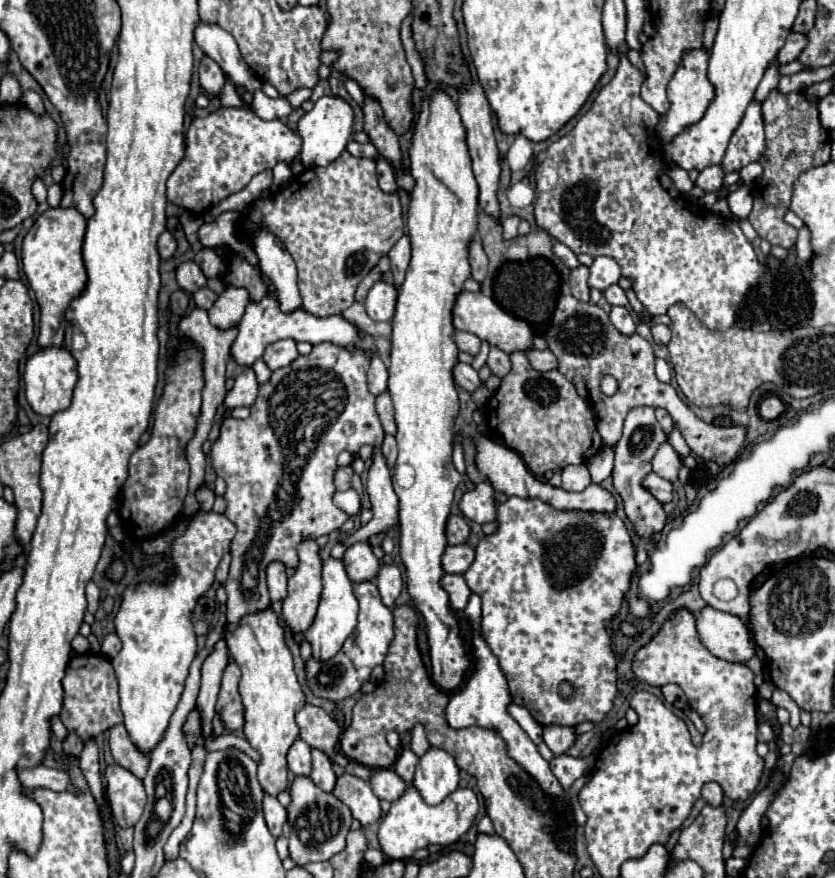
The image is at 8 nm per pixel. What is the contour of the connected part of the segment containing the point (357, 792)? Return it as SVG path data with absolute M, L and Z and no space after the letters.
M350 773L338 777L336 787L332 791L342 803L346 803L352 811L352 817L362 823L362 827L376 823L382 817L380 801L372 793L368 781L362 781Z

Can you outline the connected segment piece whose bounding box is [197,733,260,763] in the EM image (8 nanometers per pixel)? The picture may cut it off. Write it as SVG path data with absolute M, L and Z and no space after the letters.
M223 733L211 743L205 743L204 739L201 737L198 740L197 745L204 746L208 752L236 748L245 752L246 755L250 755L256 763L260 763L260 753L253 749L246 739L239 737L234 733Z

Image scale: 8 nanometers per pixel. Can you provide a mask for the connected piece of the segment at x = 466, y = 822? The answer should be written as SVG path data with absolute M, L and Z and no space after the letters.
M408 785L408 789L402 793L400 799L396 799L390 807L390 813L384 815L378 831L380 847L386 853L388 859L408 859L414 855L416 849L428 847L428 845L452 845L456 843L472 825L478 815L478 797L472 789L456 789L452 791L442 803L428 805L414 785Z

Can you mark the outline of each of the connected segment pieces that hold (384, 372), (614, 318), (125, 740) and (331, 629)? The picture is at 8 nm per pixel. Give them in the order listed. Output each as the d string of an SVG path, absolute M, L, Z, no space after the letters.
M370 351L370 369L368 369L368 389L370 393L378 395L386 389L388 385L388 369L384 365L384 361Z
M612 307L610 309L610 321L622 335L632 335L636 331L636 323L626 307Z
M118 723L110 729L110 749L112 749L112 757L116 759L118 765L122 765L130 773L134 773L138 779L146 777L150 757L148 757L148 753L142 753L132 743L124 723Z
M328 559L322 567L322 599L318 605L318 613L312 621L312 625L304 631L304 639L312 645L312 657L318 661L332 659L344 645L344 641L350 637L350 633L356 627L356 615L358 615L358 601L352 593L352 581L346 575L344 563L340 559Z

